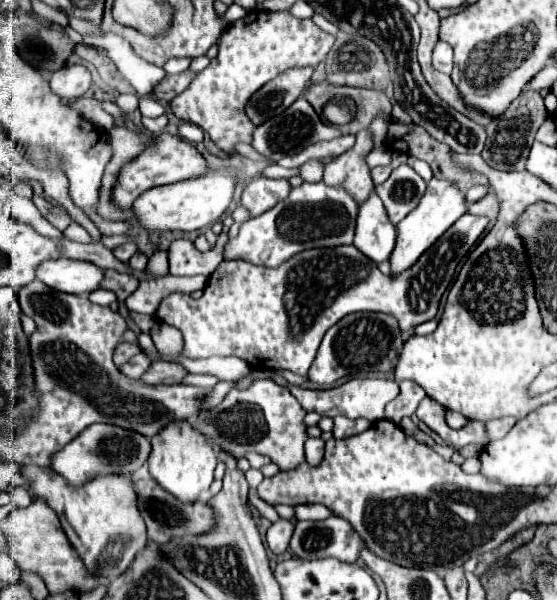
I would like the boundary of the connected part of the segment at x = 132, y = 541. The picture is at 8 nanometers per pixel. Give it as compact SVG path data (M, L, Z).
M25 465L25 479L29 479L29 491L39 497L45 495L49 507L57 511L73 551L93 577L117 579L131 567L135 555L145 549L145 523L137 513L137 497L133 497L129 479L97 477L97 481L89 481L85 489L67 489L57 473L49 473L47 467L37 465Z

